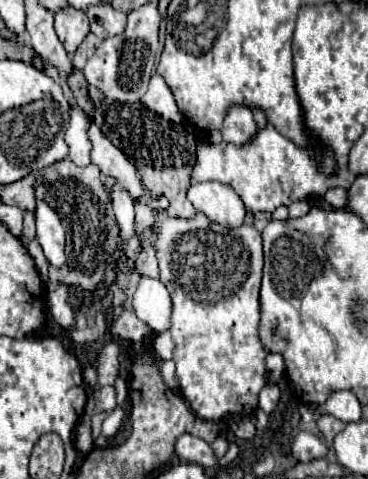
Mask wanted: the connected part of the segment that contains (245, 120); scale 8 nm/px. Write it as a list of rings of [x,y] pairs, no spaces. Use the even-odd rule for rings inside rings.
[[[238,105],[238,107],[232,107],[230,113],[226,115],[222,137],[224,137],[226,143],[246,145],[256,135],[256,131],[258,131],[258,127],[254,123],[252,111]]]

